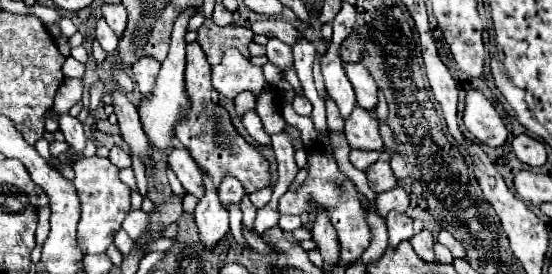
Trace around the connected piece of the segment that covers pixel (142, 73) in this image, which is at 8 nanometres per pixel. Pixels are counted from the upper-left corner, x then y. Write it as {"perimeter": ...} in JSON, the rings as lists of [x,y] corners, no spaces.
{"perimeter":[[[150,57],[138,59],[138,63],[134,63],[134,67],[130,67],[132,79],[134,79],[136,87],[138,87],[144,95],[150,93],[154,81],[156,81],[156,77],[158,77],[158,71],[160,71],[158,59],[150,59]]]}

